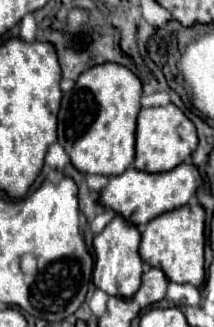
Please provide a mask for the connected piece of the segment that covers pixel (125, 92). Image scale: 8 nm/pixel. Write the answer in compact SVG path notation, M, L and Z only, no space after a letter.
M107 63L87 69L81 73L73 91L63 95L59 109L59 145L67 151L71 163L81 173L89 175L121 175L127 167L133 165L135 159L135 127L137 115L141 109L141 81L123 65Z

